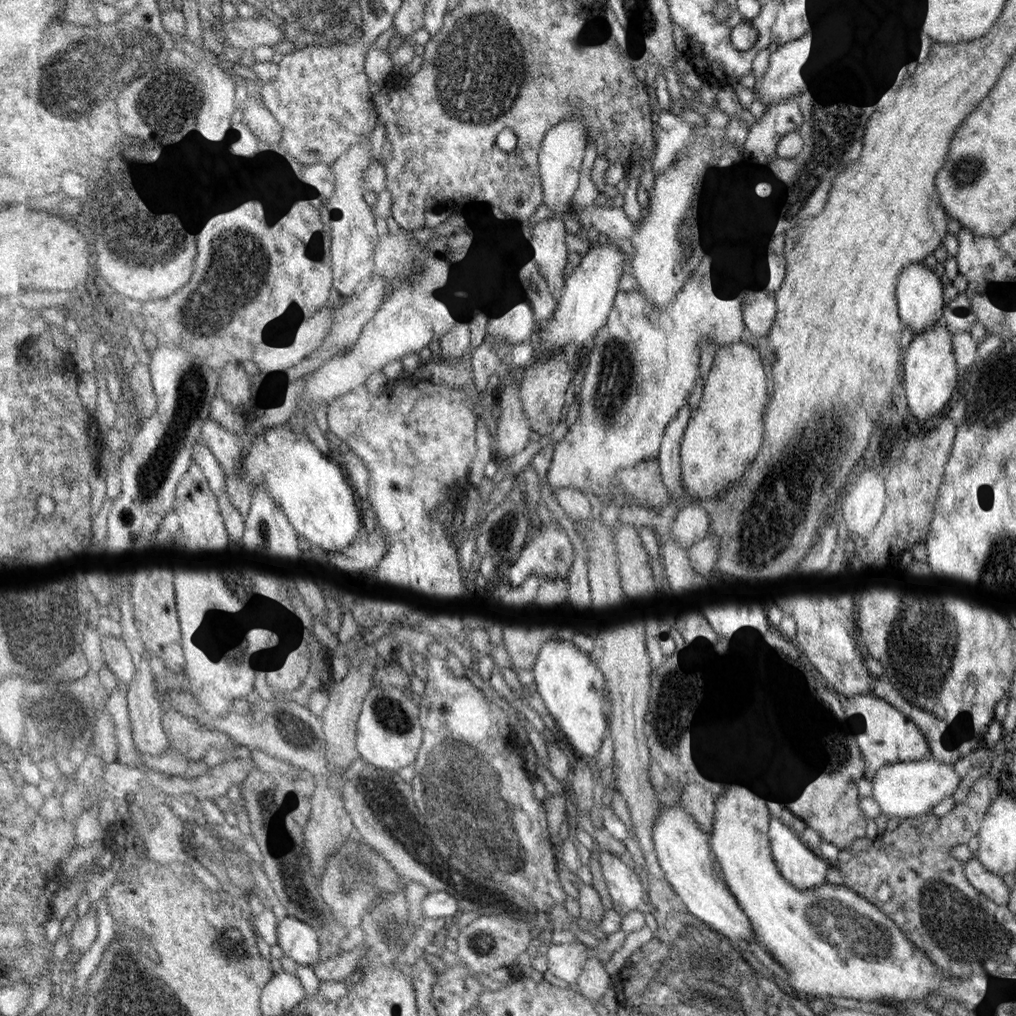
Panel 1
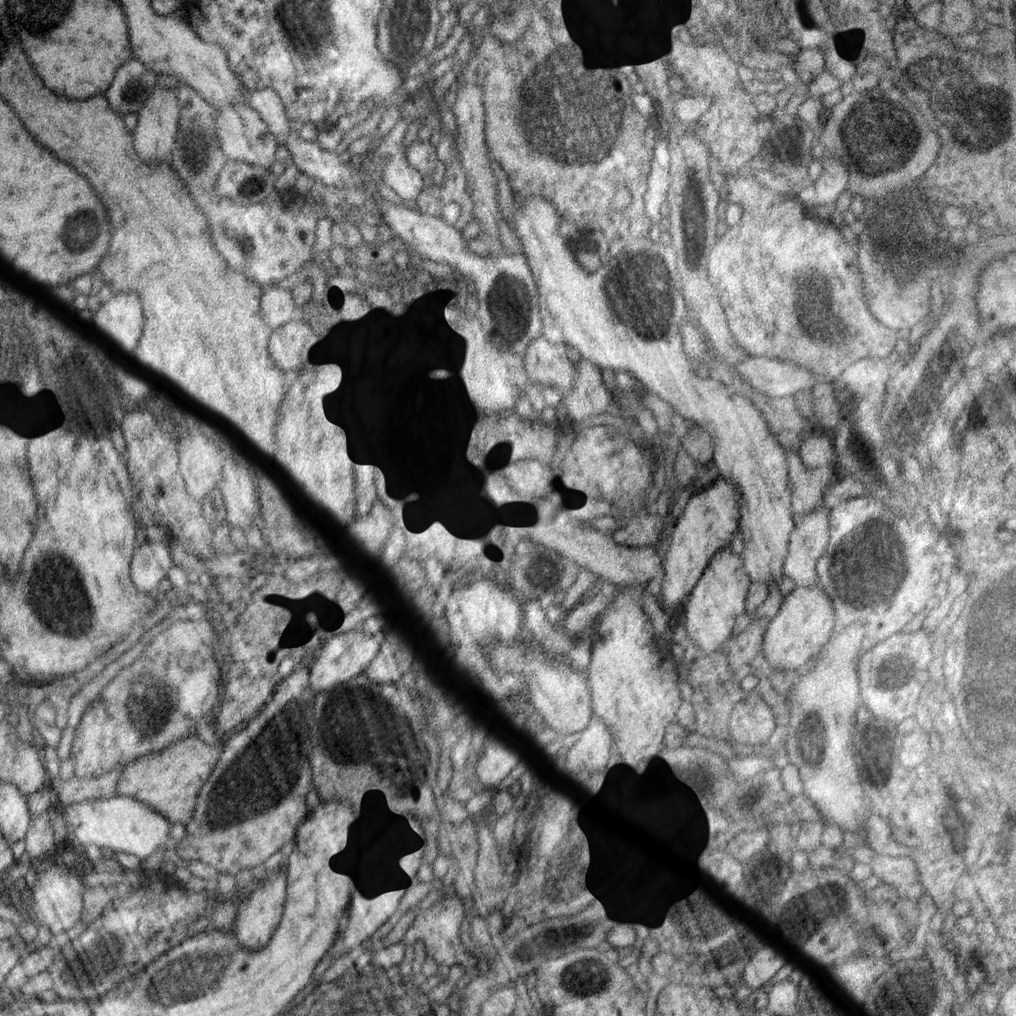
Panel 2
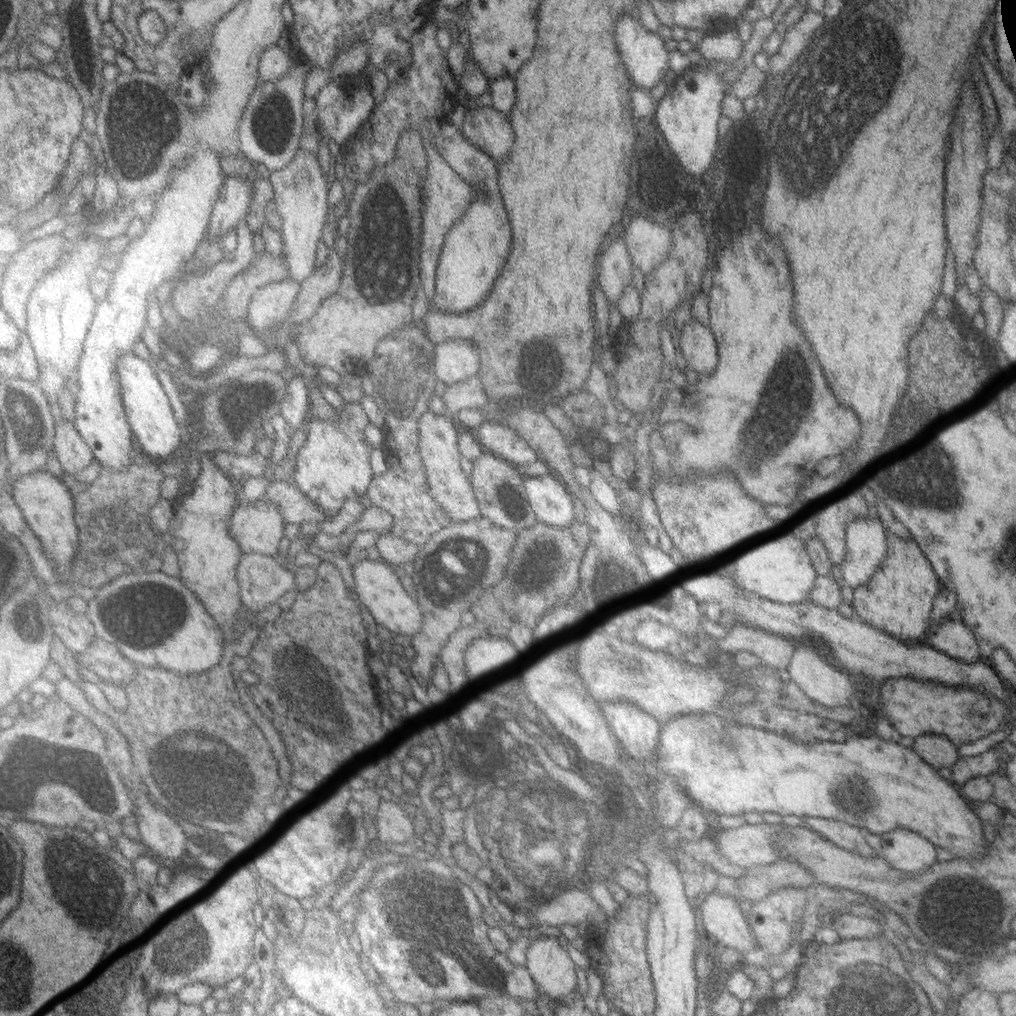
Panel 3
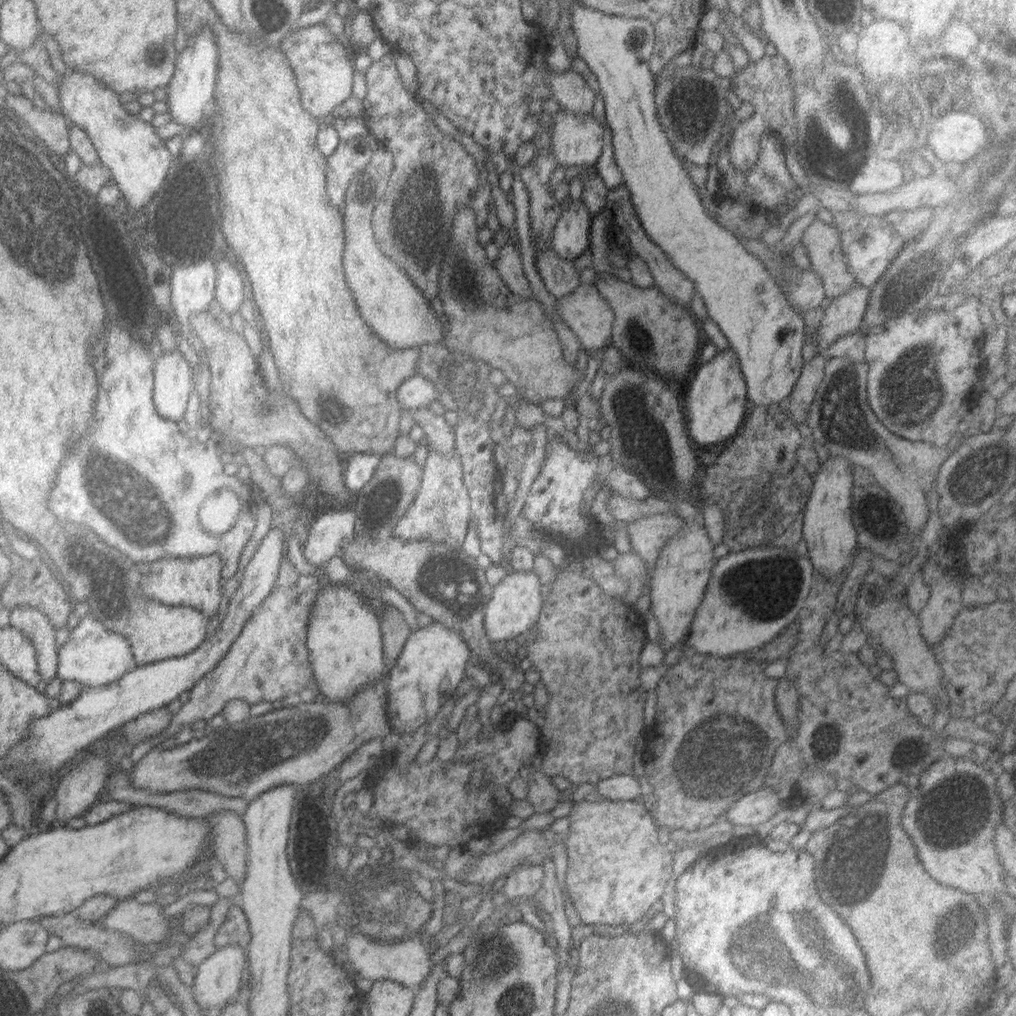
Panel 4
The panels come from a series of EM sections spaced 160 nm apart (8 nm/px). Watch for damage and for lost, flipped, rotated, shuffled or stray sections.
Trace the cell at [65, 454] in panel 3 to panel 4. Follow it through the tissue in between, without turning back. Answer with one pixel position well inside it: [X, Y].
[795, 407]

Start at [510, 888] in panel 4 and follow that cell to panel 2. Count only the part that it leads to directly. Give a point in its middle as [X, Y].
[498, 1011]

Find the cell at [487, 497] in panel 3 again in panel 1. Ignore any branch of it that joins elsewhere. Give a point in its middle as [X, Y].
[691, 626]

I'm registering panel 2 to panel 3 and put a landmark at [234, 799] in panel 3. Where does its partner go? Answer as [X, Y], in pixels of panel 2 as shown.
[683, 926]

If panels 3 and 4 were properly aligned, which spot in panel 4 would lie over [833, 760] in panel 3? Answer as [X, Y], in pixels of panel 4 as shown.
[82, 848]

